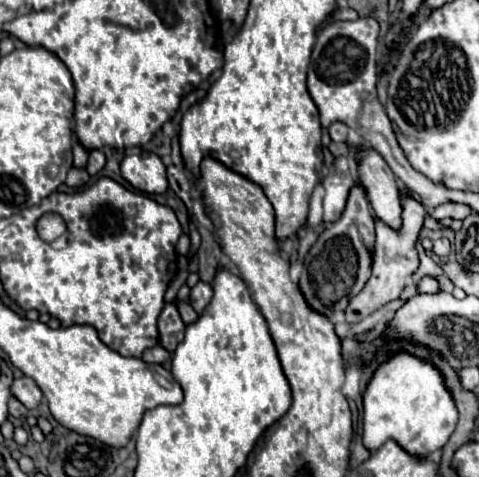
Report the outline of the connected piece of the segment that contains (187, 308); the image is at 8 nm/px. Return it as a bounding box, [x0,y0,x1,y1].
[174,300,198,324]

